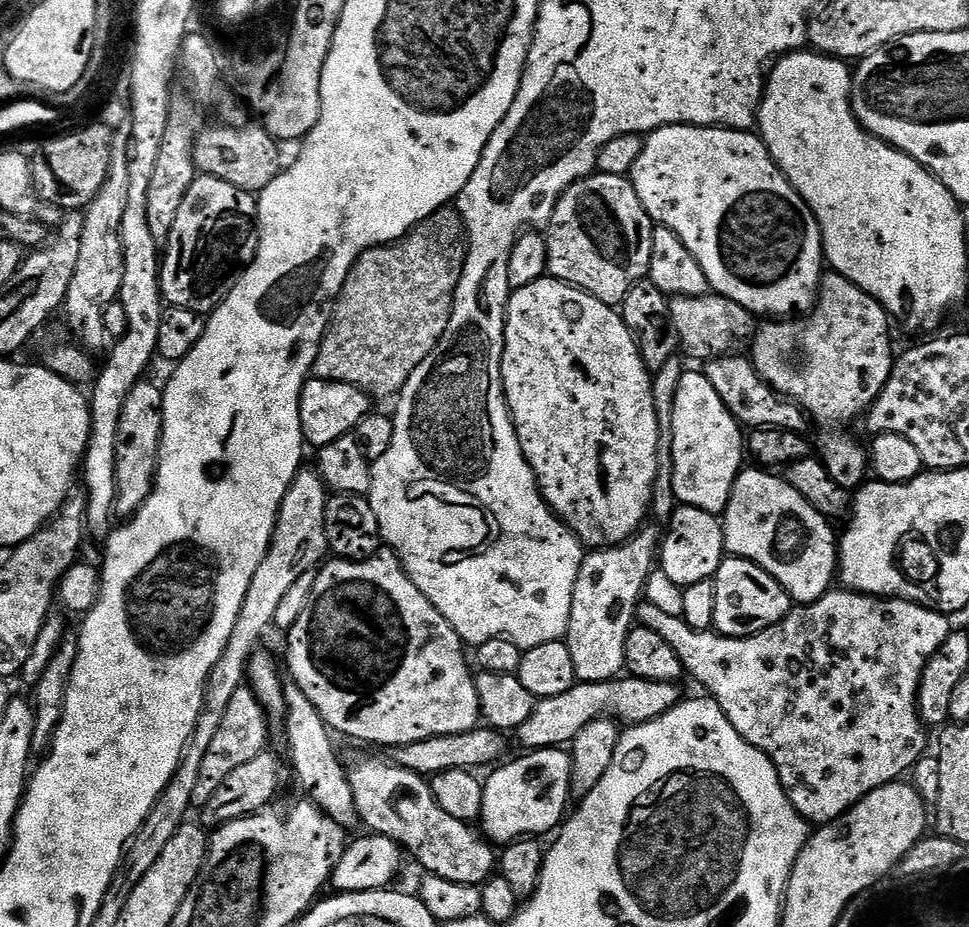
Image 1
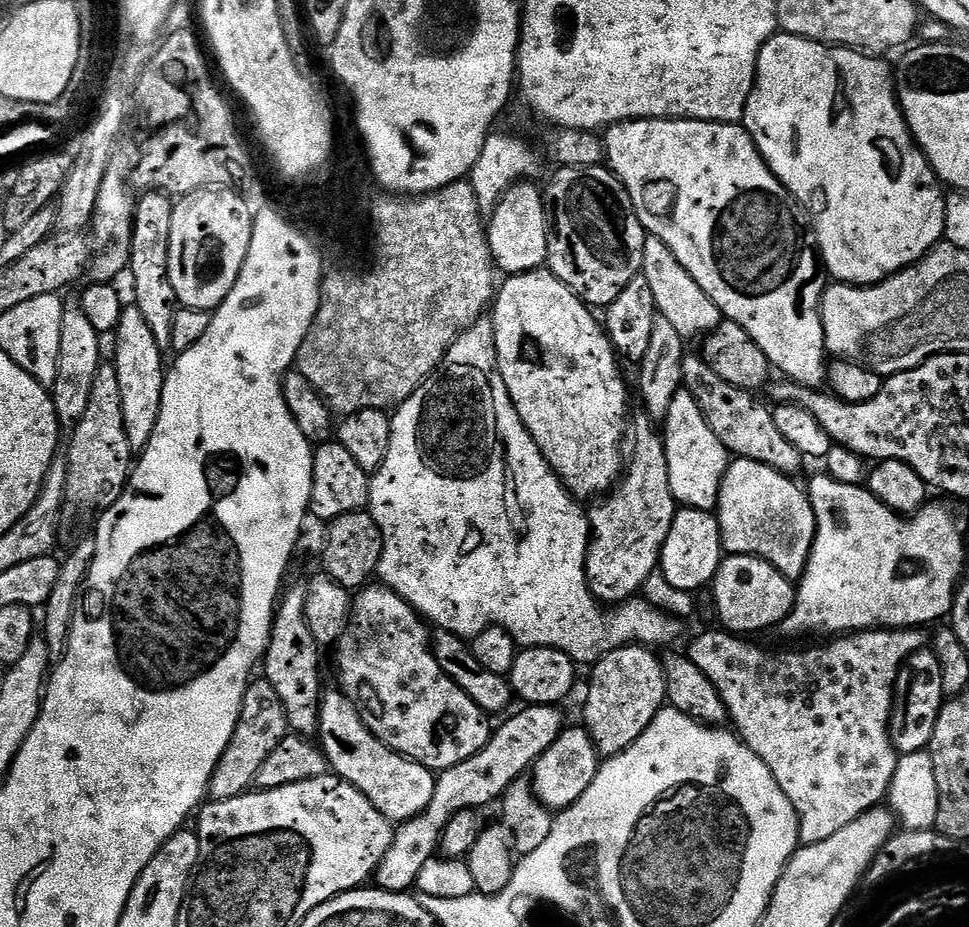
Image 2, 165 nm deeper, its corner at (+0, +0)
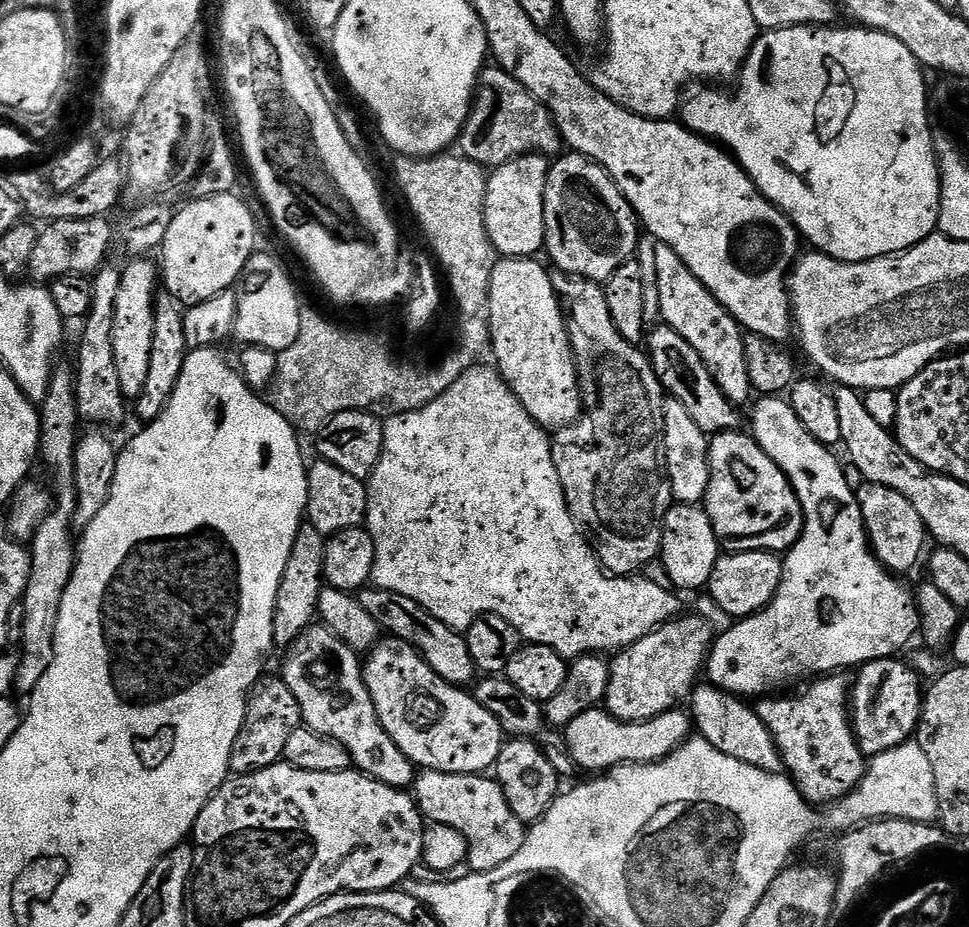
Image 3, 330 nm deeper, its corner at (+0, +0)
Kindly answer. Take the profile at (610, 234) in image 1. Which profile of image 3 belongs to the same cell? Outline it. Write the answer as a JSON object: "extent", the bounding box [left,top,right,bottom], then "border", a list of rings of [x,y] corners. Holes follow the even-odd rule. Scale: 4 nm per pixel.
{"extent":[544,154,642,282],"border":[[[564,154],[551,161],[544,195],[544,248],[561,273],[582,280],[607,282],[626,261],[637,255],[641,239],[642,228],[636,211],[605,168],[579,154]]]}

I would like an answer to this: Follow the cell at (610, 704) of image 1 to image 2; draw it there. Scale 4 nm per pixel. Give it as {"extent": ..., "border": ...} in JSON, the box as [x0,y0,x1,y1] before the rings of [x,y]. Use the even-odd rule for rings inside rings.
{"extent":[374,704,566,893],"border":[[[530,704],[521,709],[521,712],[513,711],[507,717],[509,720],[497,732],[495,729],[489,735],[482,751],[466,758],[466,762],[458,762],[458,766],[450,766],[437,775],[434,798],[430,798],[430,806],[426,806],[424,812],[403,821],[396,828],[394,838],[390,842],[390,850],[386,850],[386,858],[382,858],[374,873],[377,889],[403,893],[415,889],[422,866],[426,866],[426,862],[430,862],[437,855],[440,836],[446,830],[446,822],[450,822],[450,818],[459,812],[481,810],[480,808],[486,807],[487,804],[495,805],[504,795],[504,791],[515,780],[521,779],[543,752],[554,746],[554,742],[566,727],[564,716],[559,712],[561,709],[550,704]]]}

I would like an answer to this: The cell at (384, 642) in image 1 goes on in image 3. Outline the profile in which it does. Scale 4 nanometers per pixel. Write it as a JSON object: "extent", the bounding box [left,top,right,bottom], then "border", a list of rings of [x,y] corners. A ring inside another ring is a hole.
{"extent":[363,638,506,776],"border":[[[384,638],[377,643],[376,647],[373,648],[371,652],[367,653],[366,659],[363,661],[363,666],[366,690],[370,690],[370,698],[374,702],[374,710],[378,714],[378,718],[382,722],[386,734],[390,734],[390,738],[398,746],[398,750],[402,750],[402,754],[406,754],[406,758],[411,760],[417,769],[430,772],[453,772],[454,774],[466,774],[467,776],[484,774],[489,770],[495,769],[498,754],[502,751],[506,743],[506,735],[503,729],[500,728],[498,718],[490,713],[489,710],[486,710],[486,707],[480,705],[475,700],[471,691],[454,684],[447,684],[442,677],[438,674],[434,674],[434,670],[431,666],[420,657],[420,651],[418,649],[414,646],[410,646],[404,640]]]}

